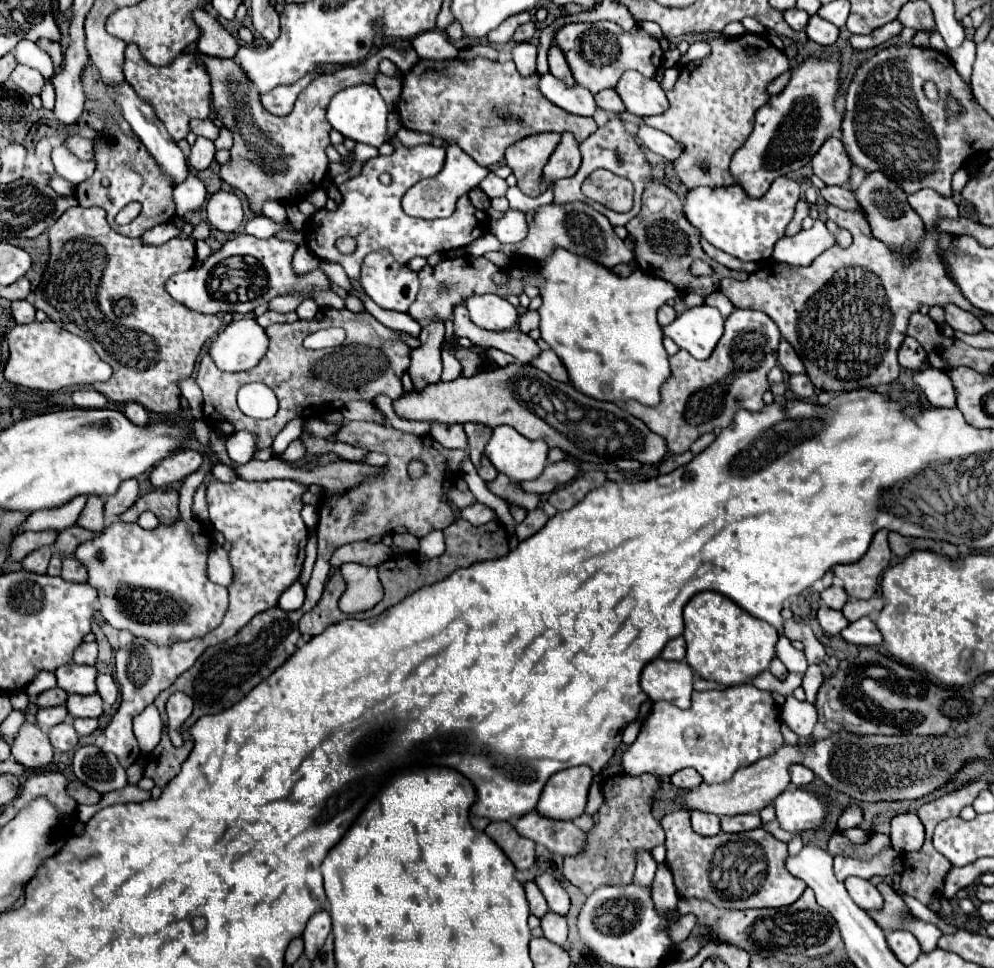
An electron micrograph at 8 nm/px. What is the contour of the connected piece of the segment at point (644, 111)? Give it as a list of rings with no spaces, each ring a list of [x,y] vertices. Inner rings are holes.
[[[625,72],[625,78],[615,86],[621,100],[627,106],[627,112],[637,116],[655,116],[663,114],[669,108],[669,100],[655,78],[645,78],[637,72]]]

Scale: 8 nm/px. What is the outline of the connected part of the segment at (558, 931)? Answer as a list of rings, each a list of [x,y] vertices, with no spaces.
[[[547,912],[545,918],[541,918],[541,928],[543,928],[543,936],[559,946],[565,946],[567,942],[567,922],[563,916]]]

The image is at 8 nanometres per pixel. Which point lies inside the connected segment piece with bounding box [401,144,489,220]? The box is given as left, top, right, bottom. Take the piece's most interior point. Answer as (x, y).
(431, 198)

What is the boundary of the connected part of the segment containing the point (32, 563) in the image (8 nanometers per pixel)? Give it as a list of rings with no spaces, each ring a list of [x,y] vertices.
[[[43,546],[43,548],[37,548],[37,550],[33,550],[31,554],[27,554],[21,564],[23,564],[23,568],[29,570],[29,572],[45,574],[51,556],[53,556],[53,548],[51,548],[51,546]]]

